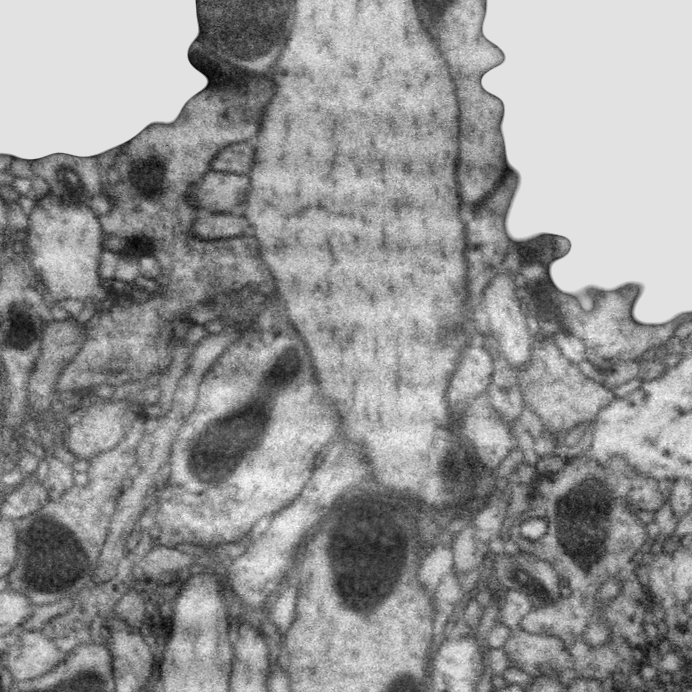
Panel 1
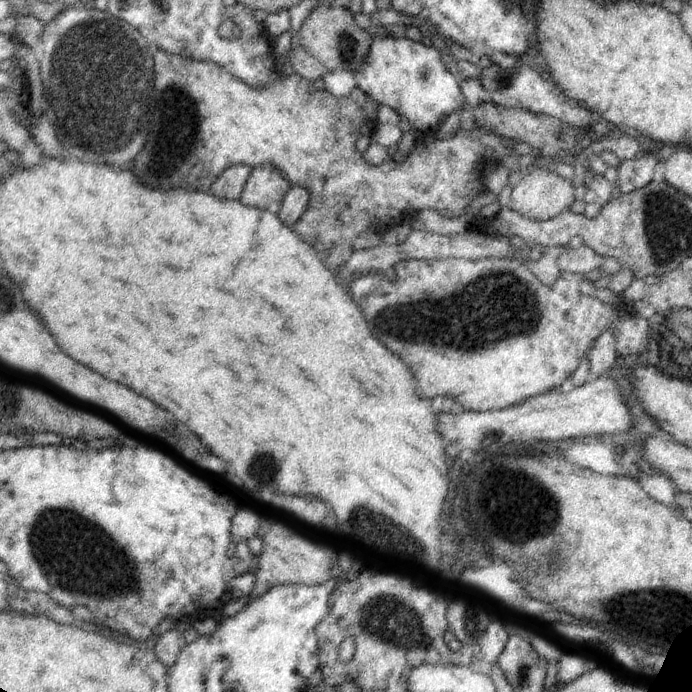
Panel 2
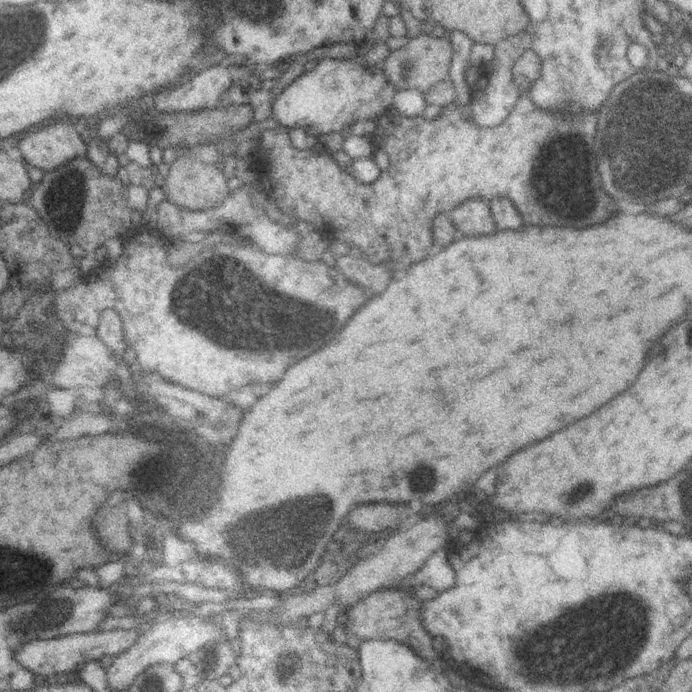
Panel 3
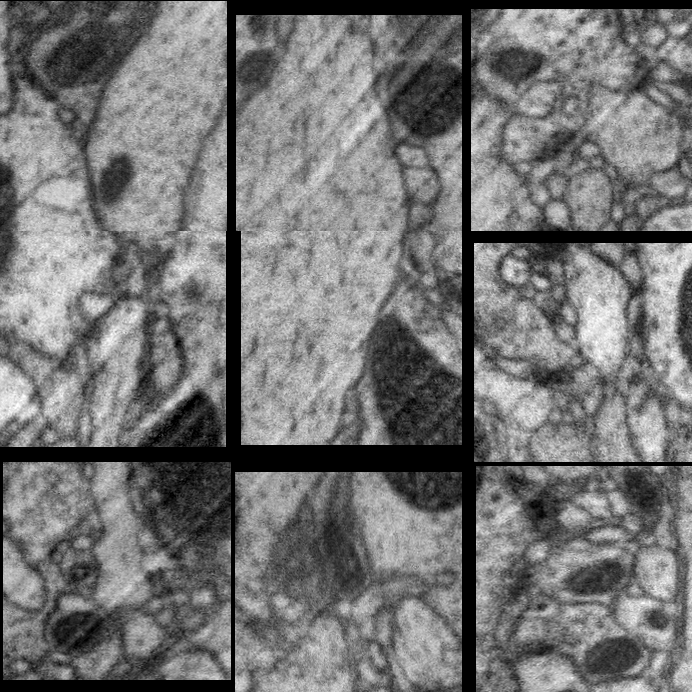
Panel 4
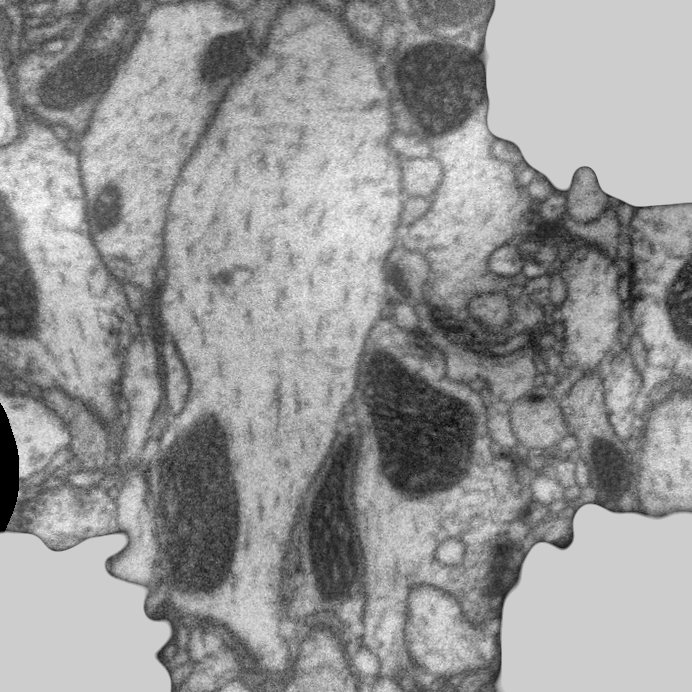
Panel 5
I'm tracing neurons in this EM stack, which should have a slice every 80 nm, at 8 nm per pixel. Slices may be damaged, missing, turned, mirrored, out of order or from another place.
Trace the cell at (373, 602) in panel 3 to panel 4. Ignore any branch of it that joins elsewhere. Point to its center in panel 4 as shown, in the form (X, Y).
(61, 397)

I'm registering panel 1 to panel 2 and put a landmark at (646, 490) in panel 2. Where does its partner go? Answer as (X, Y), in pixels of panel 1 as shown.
(286, 672)

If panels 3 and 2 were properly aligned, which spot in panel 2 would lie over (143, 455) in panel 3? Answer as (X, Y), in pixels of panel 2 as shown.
(545, 487)

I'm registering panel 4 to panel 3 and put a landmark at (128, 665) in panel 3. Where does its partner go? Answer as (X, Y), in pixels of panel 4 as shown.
(110, 641)

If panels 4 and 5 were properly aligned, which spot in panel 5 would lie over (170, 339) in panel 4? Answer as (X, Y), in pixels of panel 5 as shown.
(180, 357)

